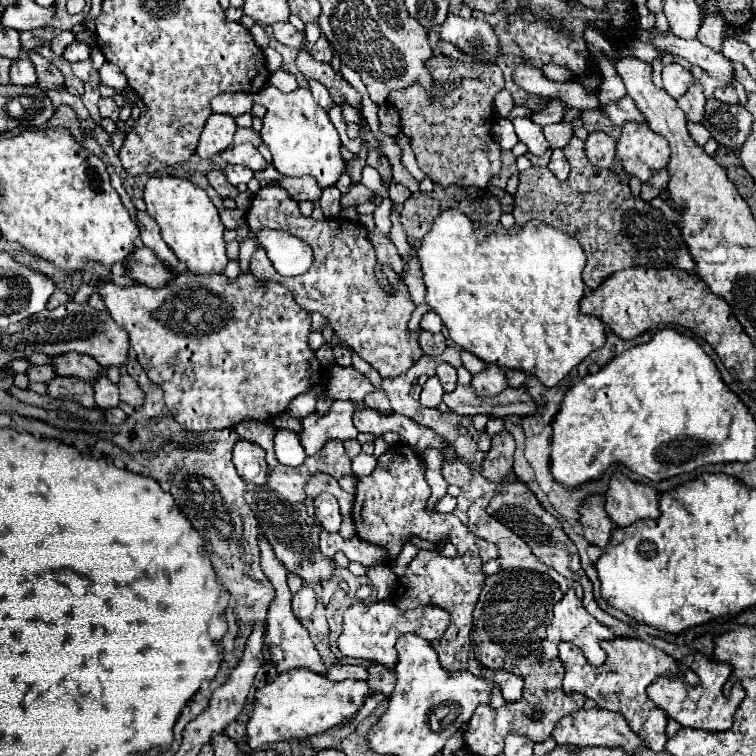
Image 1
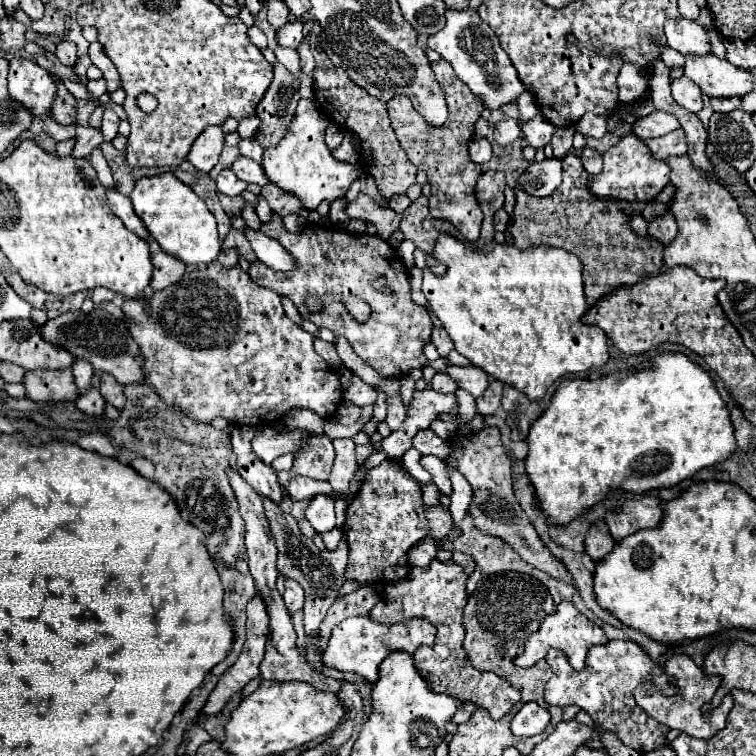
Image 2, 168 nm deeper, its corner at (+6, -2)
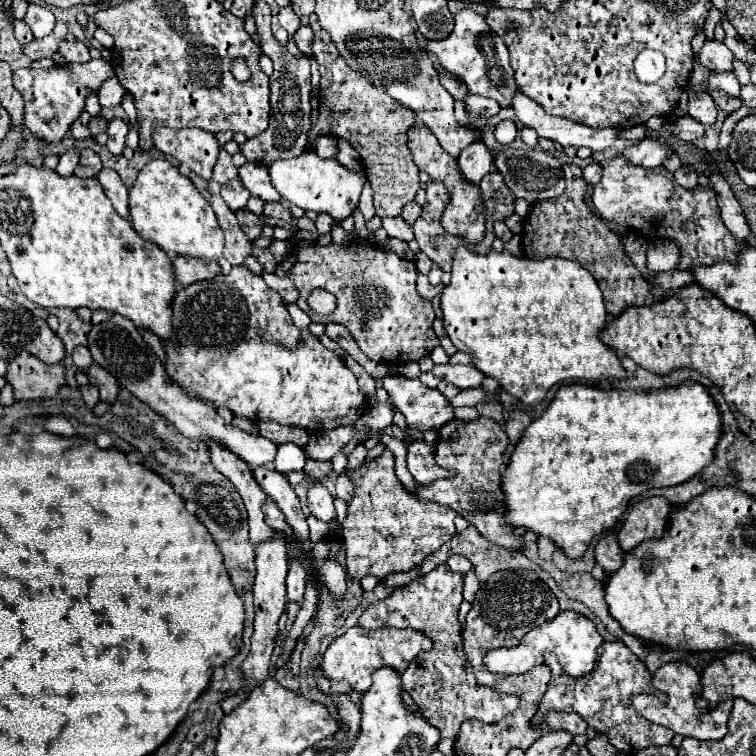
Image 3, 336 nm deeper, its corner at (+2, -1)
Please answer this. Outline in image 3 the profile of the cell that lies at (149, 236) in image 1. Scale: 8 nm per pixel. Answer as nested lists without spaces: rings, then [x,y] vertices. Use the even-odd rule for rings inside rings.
[[[101,169],[97,177],[99,177],[99,183],[105,189],[107,197],[111,199],[113,209],[123,219],[127,219],[129,217],[129,193],[127,193],[127,187],[123,185],[121,177],[113,169]]]

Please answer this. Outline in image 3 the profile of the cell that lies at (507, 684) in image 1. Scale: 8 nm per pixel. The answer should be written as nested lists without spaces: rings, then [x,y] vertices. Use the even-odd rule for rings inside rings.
[[[447,565],[435,567],[431,573],[417,581],[393,591],[389,597],[369,605],[359,617],[359,625],[365,629],[377,627],[413,627],[433,639],[433,649],[419,653],[405,673],[401,675],[403,689],[413,697],[415,705],[425,713],[427,721],[435,721],[441,731],[441,739],[457,737],[459,725],[467,719],[479,719],[483,723],[497,723],[505,715],[517,709],[517,695],[501,693],[493,687],[479,685],[473,677],[471,665],[463,653],[459,605],[463,601],[463,575],[451,571]]]

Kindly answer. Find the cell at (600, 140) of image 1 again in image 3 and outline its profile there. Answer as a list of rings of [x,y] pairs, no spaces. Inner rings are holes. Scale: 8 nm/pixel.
[[[589,163],[585,169],[583,169],[583,177],[587,183],[595,185],[597,181],[601,181],[601,175],[603,175],[603,167],[599,163]]]

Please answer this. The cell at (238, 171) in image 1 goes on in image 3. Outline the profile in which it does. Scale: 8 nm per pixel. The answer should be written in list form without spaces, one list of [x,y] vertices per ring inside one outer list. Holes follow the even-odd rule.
[[[233,179],[221,187],[221,197],[231,207],[231,211],[237,211],[237,209],[243,209],[247,205],[249,191],[243,187],[243,183],[239,179]]]

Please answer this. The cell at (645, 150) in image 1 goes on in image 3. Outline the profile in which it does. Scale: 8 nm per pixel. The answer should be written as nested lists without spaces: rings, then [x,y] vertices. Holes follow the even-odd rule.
[[[623,155],[609,159],[603,179],[593,189],[593,205],[607,221],[631,227],[647,239],[673,239],[681,247],[681,263],[677,269],[693,265],[711,265],[721,259],[735,259],[737,241],[721,221],[719,205],[711,187],[683,189],[673,173],[663,167],[647,169],[629,163]]]

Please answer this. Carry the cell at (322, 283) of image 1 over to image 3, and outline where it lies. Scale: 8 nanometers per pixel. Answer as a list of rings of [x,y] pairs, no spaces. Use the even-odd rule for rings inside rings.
[[[305,241],[305,243],[299,243],[285,257],[285,261],[275,267],[275,275],[289,277],[295,283],[295,287],[299,291],[297,305],[311,317],[311,321],[323,323],[323,325],[327,325],[327,323],[345,325],[353,333],[353,339],[357,341],[359,349],[375,363],[395,363],[395,361],[399,361],[399,355],[401,355],[401,365],[405,365],[409,361],[419,361],[421,357],[429,355],[433,347],[439,345],[439,339],[433,331],[433,319],[435,319],[433,307],[429,301],[421,299],[415,291],[415,279],[417,279],[415,261],[403,259],[393,251],[385,251],[383,247],[379,247],[375,243],[359,241],[359,245],[349,243],[345,247],[345,245],[337,245],[337,243],[321,245],[317,241]],[[311,289],[325,289],[325,291],[333,293],[337,297],[337,309],[327,317],[315,315],[307,307],[307,295]]]

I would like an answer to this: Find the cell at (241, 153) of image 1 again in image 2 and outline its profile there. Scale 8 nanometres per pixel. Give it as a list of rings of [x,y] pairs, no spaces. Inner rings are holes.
[[[239,156],[239,158],[233,162],[231,170],[235,172],[237,178],[241,178],[241,180],[247,182],[247,184],[259,184],[259,186],[265,186],[265,184],[269,182],[259,162],[249,160],[249,158],[243,158],[243,156]]]

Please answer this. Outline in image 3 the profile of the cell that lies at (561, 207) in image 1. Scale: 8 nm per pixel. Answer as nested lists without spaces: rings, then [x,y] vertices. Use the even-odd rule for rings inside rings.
[[[565,163],[565,193],[557,199],[539,201],[531,207],[531,213],[523,223],[523,251],[529,259],[545,259],[545,257],[565,257],[577,259],[599,283],[605,299],[605,309],[609,315],[619,315],[629,305],[643,305],[651,287],[641,277],[631,257],[625,253],[625,245],[621,237],[607,227],[607,221],[589,207],[585,201],[587,183],[583,179],[583,169]]]

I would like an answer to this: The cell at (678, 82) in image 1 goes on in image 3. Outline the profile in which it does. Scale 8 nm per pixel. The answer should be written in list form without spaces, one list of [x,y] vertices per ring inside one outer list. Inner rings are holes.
[[[689,93],[687,111],[693,119],[697,119],[703,125],[711,125],[717,117],[717,105],[707,93]]]

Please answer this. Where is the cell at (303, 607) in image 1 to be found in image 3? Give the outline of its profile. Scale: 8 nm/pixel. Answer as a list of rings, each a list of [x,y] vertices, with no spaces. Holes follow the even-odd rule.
[[[291,563],[289,573],[287,573],[287,599],[301,603],[305,585],[307,585],[307,571],[301,565]]]

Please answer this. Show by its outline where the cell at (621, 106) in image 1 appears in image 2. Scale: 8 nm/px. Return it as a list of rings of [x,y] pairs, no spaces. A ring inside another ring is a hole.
[[[651,112],[647,118],[641,118],[635,122],[633,126],[633,132],[641,138],[641,140],[647,140],[647,138],[659,138],[659,136],[665,136],[673,130],[679,130],[679,122],[677,118],[673,118],[671,114],[667,112]]]

